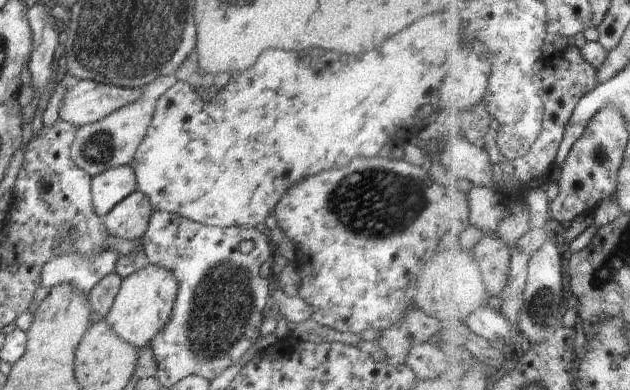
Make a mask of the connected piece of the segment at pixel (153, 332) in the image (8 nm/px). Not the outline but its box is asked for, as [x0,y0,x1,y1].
[104,264,178,348]

